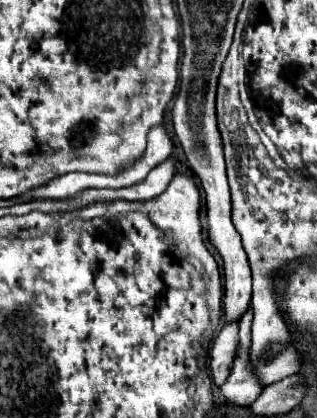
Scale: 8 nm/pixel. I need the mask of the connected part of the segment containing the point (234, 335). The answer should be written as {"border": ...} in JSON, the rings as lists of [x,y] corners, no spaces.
{"border":[[[238,324],[224,326],[210,350],[210,376],[216,386],[222,386],[226,382],[232,370],[236,348],[238,348]]]}

